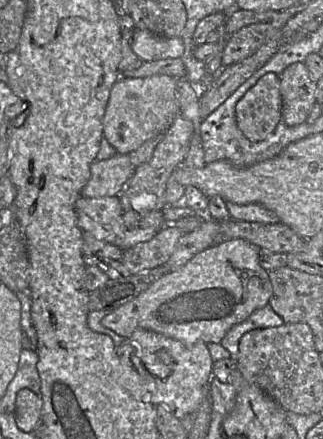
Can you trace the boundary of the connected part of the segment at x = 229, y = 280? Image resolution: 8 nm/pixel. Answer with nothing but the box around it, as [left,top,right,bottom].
[101,239,273,344]

